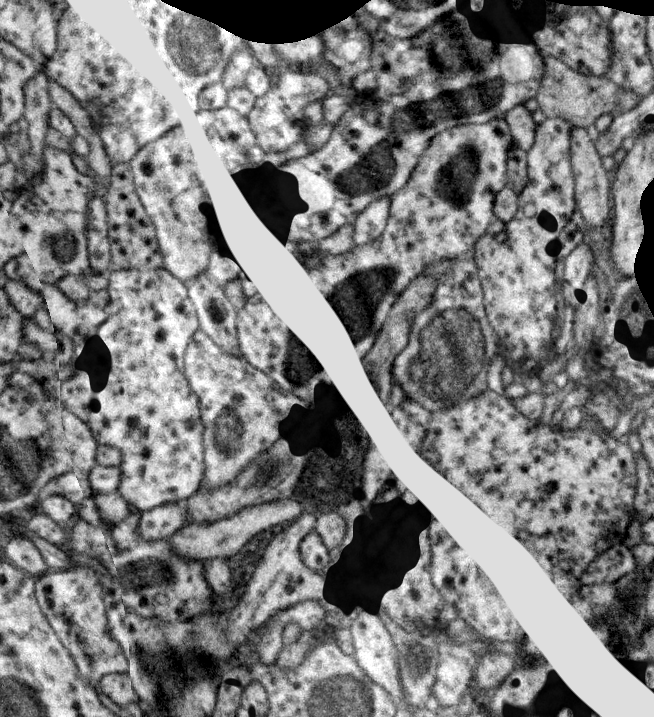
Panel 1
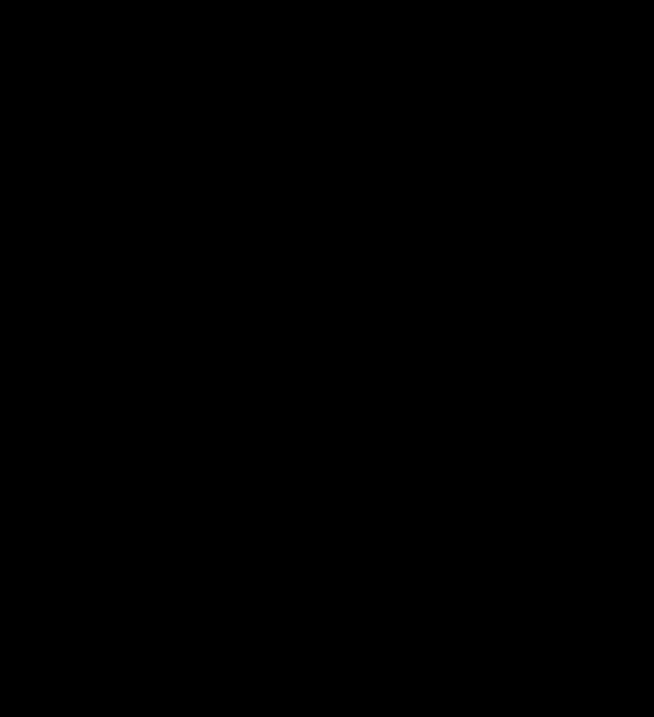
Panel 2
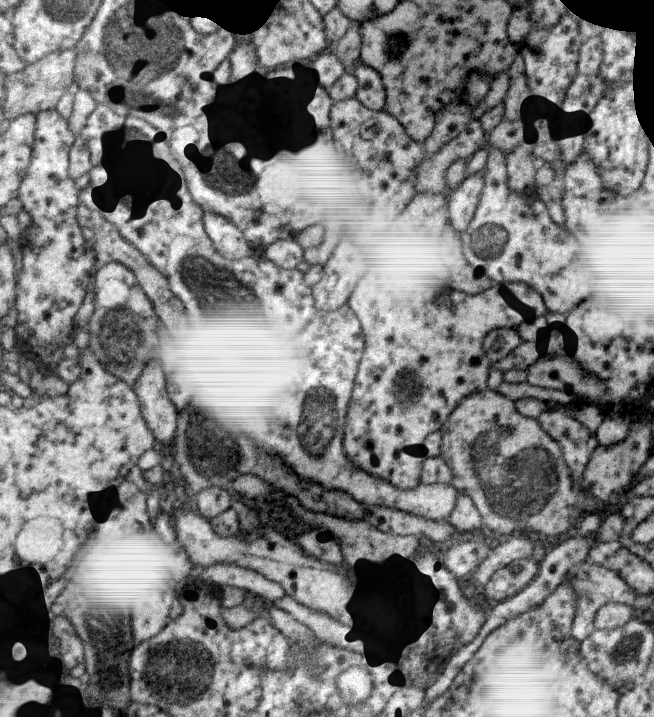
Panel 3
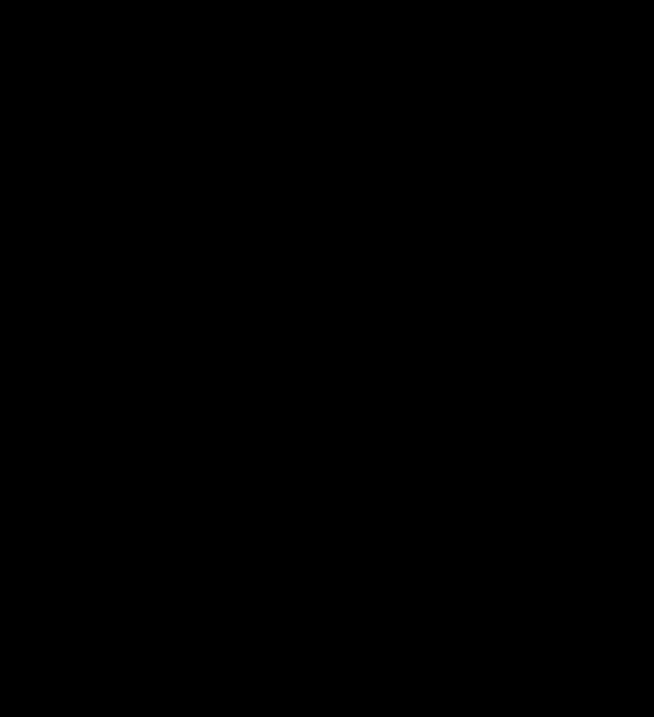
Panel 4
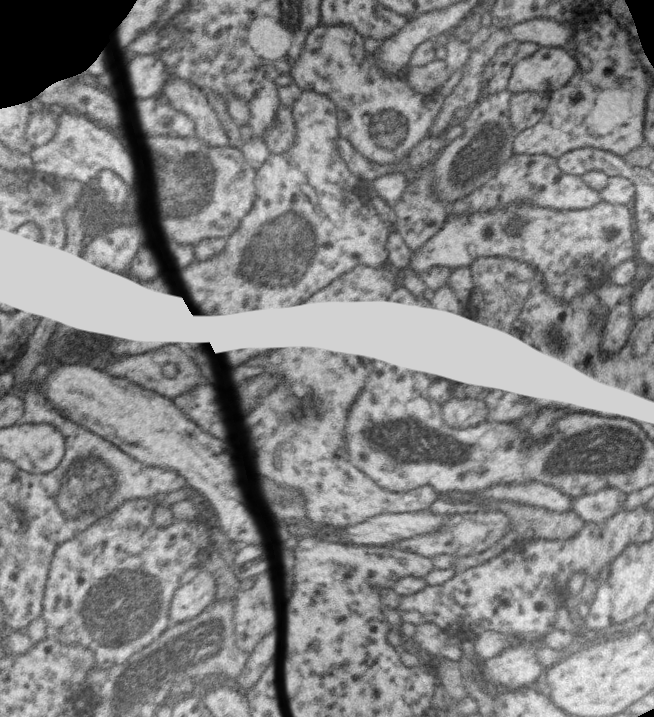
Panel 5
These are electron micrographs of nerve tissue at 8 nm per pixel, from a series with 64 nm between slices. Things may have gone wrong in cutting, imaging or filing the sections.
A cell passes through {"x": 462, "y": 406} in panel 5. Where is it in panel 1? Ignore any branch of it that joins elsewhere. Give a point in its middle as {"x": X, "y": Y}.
{"x": 370, "y": 223}

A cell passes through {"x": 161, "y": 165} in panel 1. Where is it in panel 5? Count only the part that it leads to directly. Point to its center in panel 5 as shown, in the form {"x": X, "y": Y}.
{"x": 523, "y": 179}

